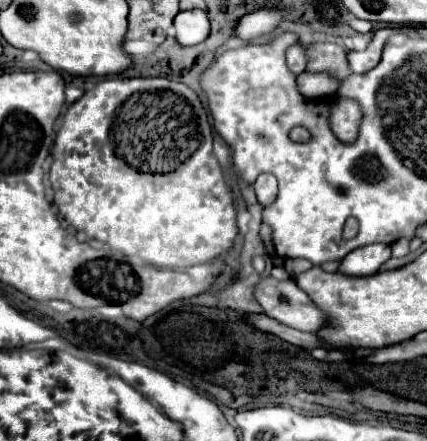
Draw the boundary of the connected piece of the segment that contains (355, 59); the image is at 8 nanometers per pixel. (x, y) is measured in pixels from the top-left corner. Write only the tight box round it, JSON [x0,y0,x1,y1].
[346,29,392,73]

